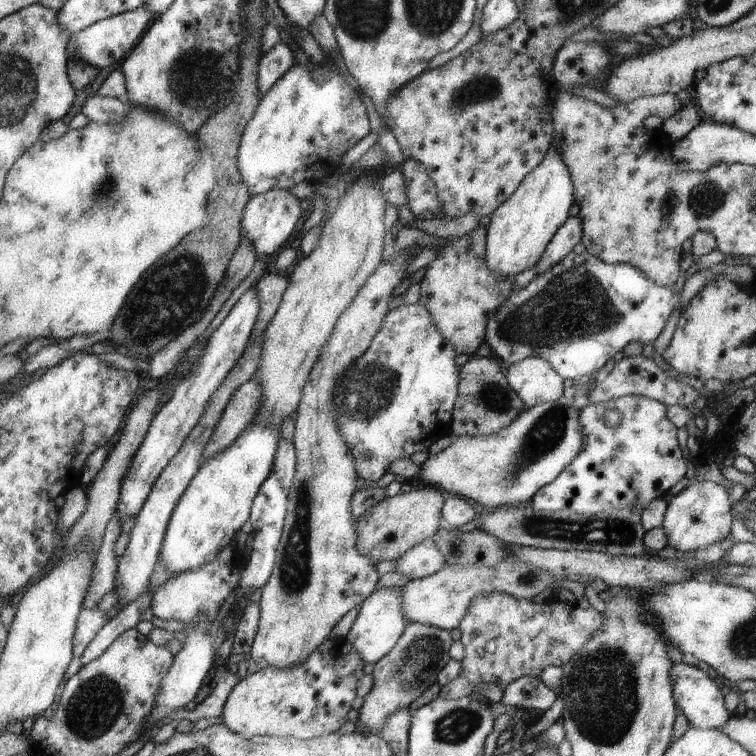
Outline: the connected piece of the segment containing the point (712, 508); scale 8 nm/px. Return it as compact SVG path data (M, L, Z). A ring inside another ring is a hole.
M692 479L679 495L667 504L661 527L665 530L668 546L681 552L693 552L720 542L730 534L732 500L728 492L714 482Z

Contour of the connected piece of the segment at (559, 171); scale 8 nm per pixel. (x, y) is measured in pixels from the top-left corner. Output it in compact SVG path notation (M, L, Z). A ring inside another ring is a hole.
M552 146L544 162L524 179L506 203L490 215L484 256L488 270L502 278L514 278L520 272L535 267L556 232L569 219L568 212L574 203L575 186L571 172Z

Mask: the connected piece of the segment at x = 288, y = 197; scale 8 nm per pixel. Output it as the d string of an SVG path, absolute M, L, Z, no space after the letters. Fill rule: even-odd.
M272 189L264 194L254 195L247 203L243 211L243 218L240 220L241 236L250 240L250 244L256 250L257 260L265 260L278 248L282 248L284 242L290 238L290 234L294 232L302 216L302 208L300 208L298 199L289 190Z

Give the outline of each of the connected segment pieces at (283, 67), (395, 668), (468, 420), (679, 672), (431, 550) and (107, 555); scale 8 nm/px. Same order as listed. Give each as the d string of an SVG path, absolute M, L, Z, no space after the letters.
M278 42L268 54L262 56L259 63L259 89L263 97L272 86L294 65L294 52L284 44Z
M410 623L396 646L374 664L374 670L371 672L373 686L363 698L363 704L358 710L359 718L354 732L364 734L364 736L379 735L384 724L388 722L388 718L396 710L408 708L412 700L416 700L432 684L435 684L436 674L446 666L446 662L450 661L450 656L448 656L450 644L452 644L452 636L449 630Z
M472 355L464 360L460 368L459 398L454 408L451 432L460 436L490 436L508 427L526 410L519 393L506 382L498 360Z
M685 662L674 664L672 670L676 670L676 704L679 704L691 726L699 729L722 728L732 714L724 706L724 696L714 680L710 680L706 671Z
M424 540L417 544L395 562L396 572L408 576L409 581L432 576L445 565L445 557L436 548L433 540Z
M114 511L104 531L102 546L100 546L96 560L96 568L92 572L91 586L88 588L87 596L84 596L84 606L88 606L88 609L98 606L103 596L114 591L117 574L117 557L114 553L114 547L120 534L120 520Z

